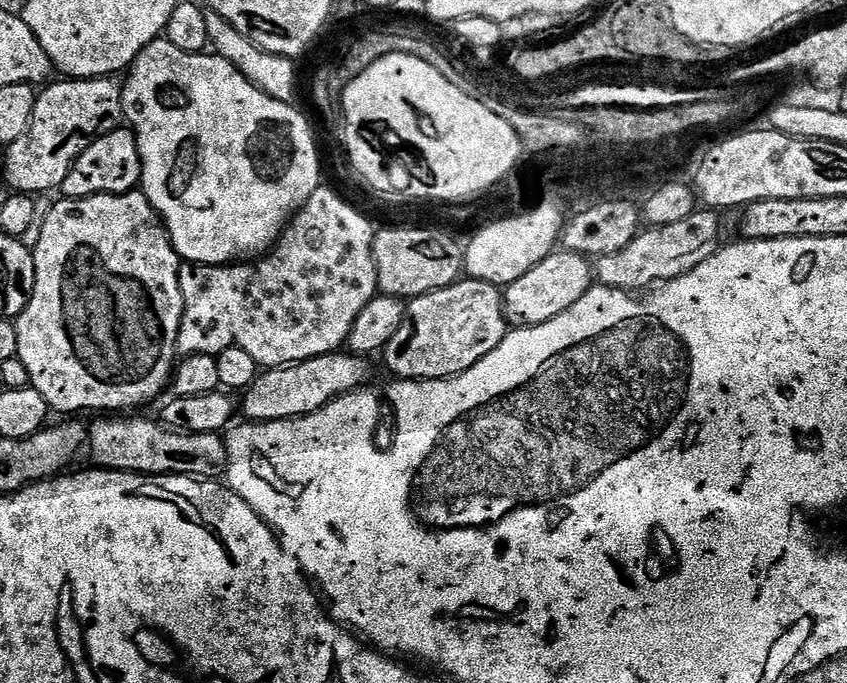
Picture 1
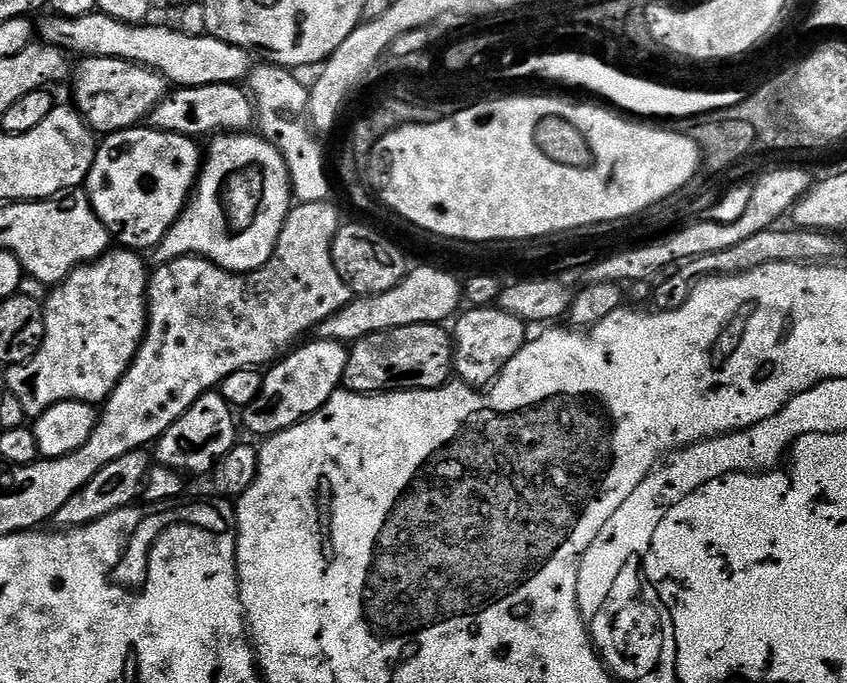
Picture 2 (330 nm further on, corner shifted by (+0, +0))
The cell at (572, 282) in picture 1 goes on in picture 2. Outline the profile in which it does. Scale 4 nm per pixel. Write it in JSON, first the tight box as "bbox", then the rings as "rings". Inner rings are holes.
{"bbox":[452,306,526,390],"rings":[[[498,306],[469,307],[467,311],[461,311],[455,321],[452,366],[455,375],[469,388],[484,390],[495,384],[506,362],[524,347],[526,325],[523,320],[514,314],[506,314]]]}

